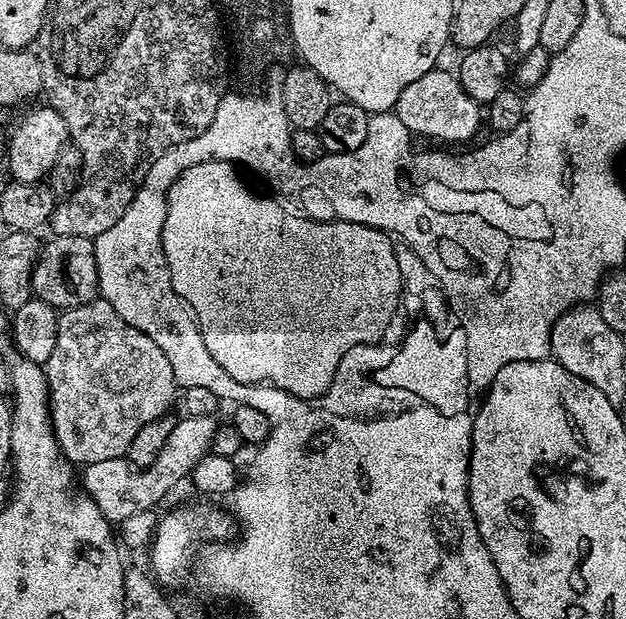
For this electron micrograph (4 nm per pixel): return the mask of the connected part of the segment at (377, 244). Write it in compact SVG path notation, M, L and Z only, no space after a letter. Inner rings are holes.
M208 161L198 163L195 167L187 167L187 171L183 171L179 179L175 179L167 195L167 219L163 219L161 236L163 255L171 271L171 283L178 295L193 309L197 326L201 328L203 343L207 351L211 351L211 359L215 359L215 363L219 363L219 367L223 367L223 371L227 371L231 379L239 379L239 383L244 385L274 385L296 397L319 395L331 383L335 367L339 367L338 358L342 351L351 351L351 347L356 345L372 343L384 331L385 323L398 316L397 304L401 301L403 283L397 278L397 261L393 261L393 249L389 249L389 241L382 237L381 229L354 221L314 221L313 218L296 212L288 213L280 205L280 200L252 193L237 173L240 173L238 166L232 161Z

